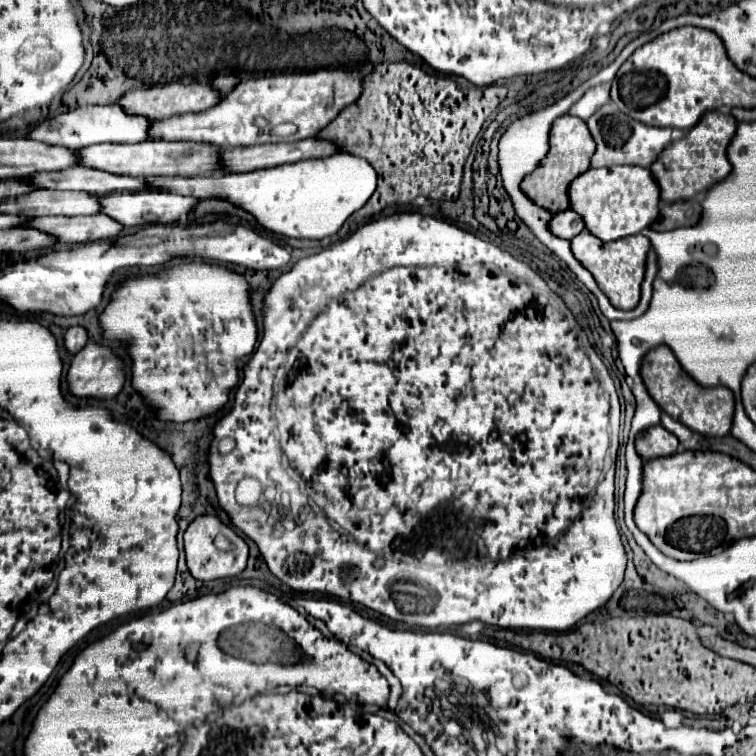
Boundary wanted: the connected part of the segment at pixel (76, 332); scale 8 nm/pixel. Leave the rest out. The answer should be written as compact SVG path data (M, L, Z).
M76 325L76 327L68 327L68 329L66 329L64 343L66 343L66 349L68 349L70 353L80 351L80 349L86 345L86 341L88 341L88 331L86 331L84 327Z

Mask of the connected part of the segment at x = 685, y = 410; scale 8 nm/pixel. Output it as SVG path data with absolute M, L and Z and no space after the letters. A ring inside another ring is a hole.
M658 345L656 349L648 351L642 359L640 375L644 379L646 389L650 391L652 399L658 403L662 411L672 415L672 419L684 423L696 433L708 437L724 437L732 429L734 421L734 395L728 387L702 387L696 383L678 363L672 349L668 345Z

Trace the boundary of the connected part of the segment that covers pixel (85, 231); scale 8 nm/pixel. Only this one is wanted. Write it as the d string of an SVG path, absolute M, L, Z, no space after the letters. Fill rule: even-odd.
M88 215L88 217L36 217L28 223L40 231L56 235L58 243L90 243L100 239L118 237L124 229L122 223L108 219L108 215Z

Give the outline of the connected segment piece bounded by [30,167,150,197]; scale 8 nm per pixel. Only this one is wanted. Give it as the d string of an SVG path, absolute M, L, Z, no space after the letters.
M70 167L52 173L36 173L30 177L40 189L72 189L88 191L98 197L116 193L116 191L142 191L150 189L148 183L140 177L112 175L108 171L92 171L92 167Z

